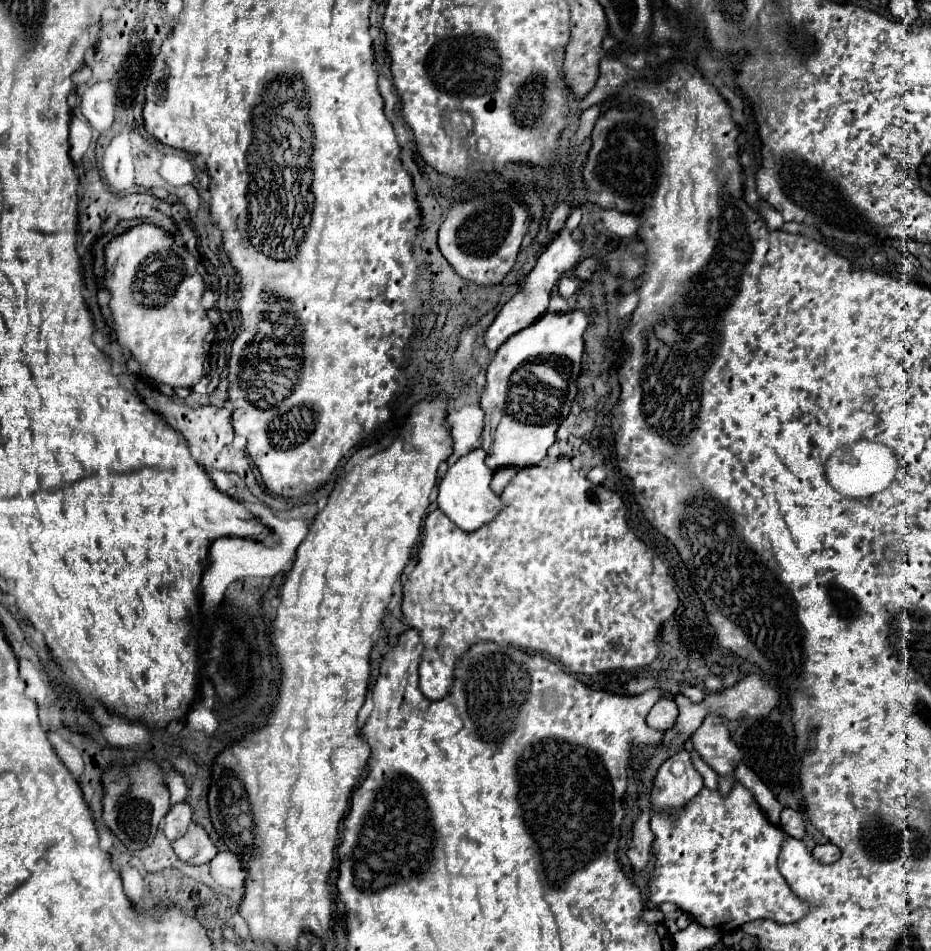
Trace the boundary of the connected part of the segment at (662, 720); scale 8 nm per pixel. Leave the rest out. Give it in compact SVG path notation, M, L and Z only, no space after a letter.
M664 696L653 706L646 721L650 727L665 732L675 724L677 716L678 708L676 708L676 704L670 702L670 698Z

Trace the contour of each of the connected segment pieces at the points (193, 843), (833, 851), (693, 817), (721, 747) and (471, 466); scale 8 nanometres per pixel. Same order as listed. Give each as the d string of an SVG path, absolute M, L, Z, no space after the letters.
M192 824L182 838L174 840L172 848L182 862L192 864L192 866L210 862L218 852L218 848L212 844L206 830L202 826L196 826L196 824Z
M822 844L822 846L816 846L812 850L812 856L822 864L832 864L840 858L840 848L834 844Z
M736 782L734 790L730 790L726 796L722 796L718 790L702 788L698 796L694 796L678 814L668 816L654 812L650 828L654 832L652 852L656 856L654 878L650 882L650 900L654 904L672 902L696 924L720 930L734 930L760 918L768 918L778 924L792 924L810 912L812 906L792 894L778 870L778 856L786 834L778 826L770 824L744 784Z
M708 714L704 718L702 726L694 732L692 742L702 760L718 776L734 776L736 766L742 762L742 754L730 740L728 728L718 714Z
M476 448L468 452L466 456L458 458L452 466L448 466L442 482L440 482L440 492L438 492L438 508L464 532L474 532L486 522L494 520L496 514L502 510L502 500L498 494L492 492L490 480L492 480L492 470L484 464L486 452L482 448Z

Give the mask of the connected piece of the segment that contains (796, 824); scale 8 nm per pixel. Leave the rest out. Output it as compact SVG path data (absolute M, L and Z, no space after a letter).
M784 808L782 810L782 818L780 818L780 828L788 834L788 836L792 836L792 838L802 838L804 836L804 820L802 820L802 816L796 812L796 810L792 810L792 808Z

